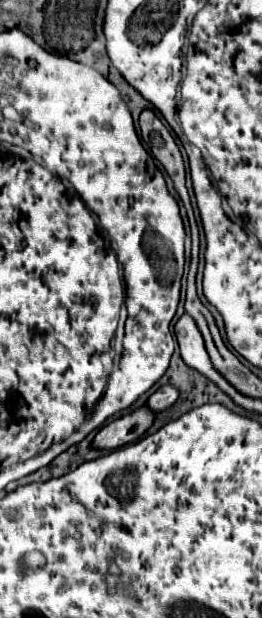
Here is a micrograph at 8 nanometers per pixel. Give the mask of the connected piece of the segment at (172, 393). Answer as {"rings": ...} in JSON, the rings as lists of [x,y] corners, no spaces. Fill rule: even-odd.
{"rings":[[[162,386],[162,388],[158,388],[158,390],[148,398],[146,406],[148,406],[148,410],[152,410],[152,412],[162,412],[162,410],[166,410],[168,406],[172,406],[172,404],[176,402],[176,398],[178,398],[178,390],[176,390],[176,388],[172,388],[172,386]]]}

